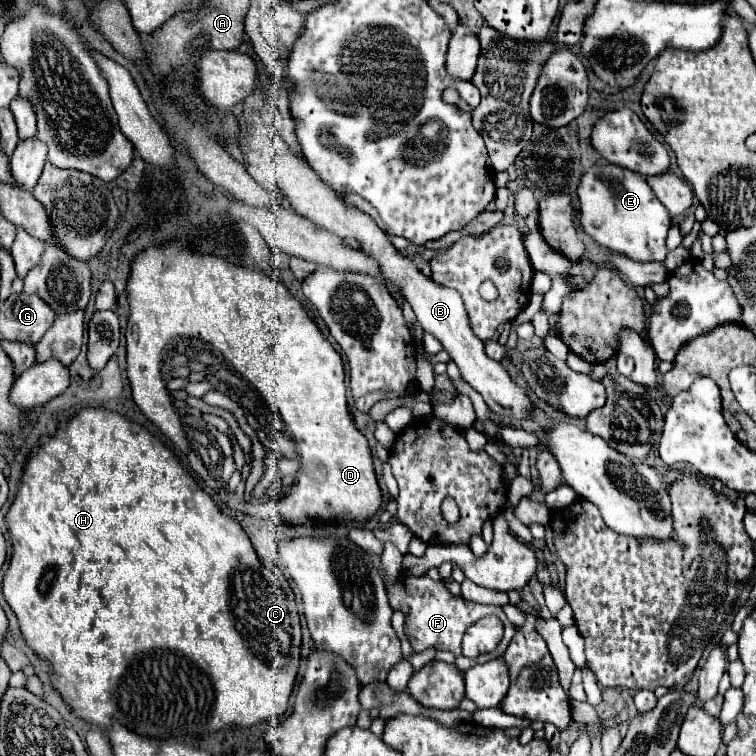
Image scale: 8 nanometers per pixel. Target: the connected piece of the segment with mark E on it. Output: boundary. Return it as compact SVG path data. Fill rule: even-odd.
M594 165L578 185L580 225L602 247L632 261L664 261L666 235L672 219L646 179L614 165Z

